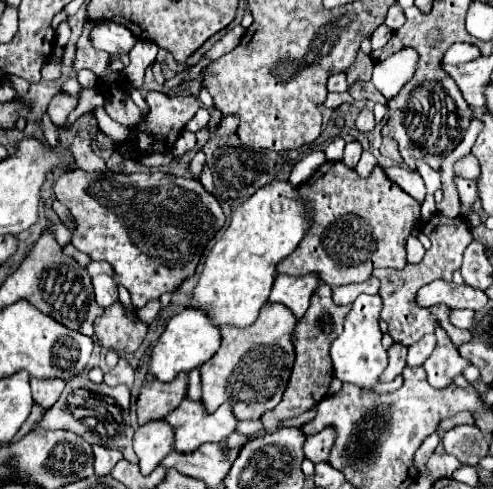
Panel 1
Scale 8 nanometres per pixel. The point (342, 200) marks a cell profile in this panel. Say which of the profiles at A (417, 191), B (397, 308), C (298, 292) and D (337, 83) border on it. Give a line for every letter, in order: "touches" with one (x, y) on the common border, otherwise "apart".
A: touches (400, 187)
B: touches (388, 268)
C: touches (302, 275)
D: apart

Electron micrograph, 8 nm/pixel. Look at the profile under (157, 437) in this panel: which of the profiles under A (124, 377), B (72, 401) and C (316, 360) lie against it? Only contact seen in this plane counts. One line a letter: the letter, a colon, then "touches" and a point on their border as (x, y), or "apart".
A: apart
B: touches (133, 447)
C: apart

